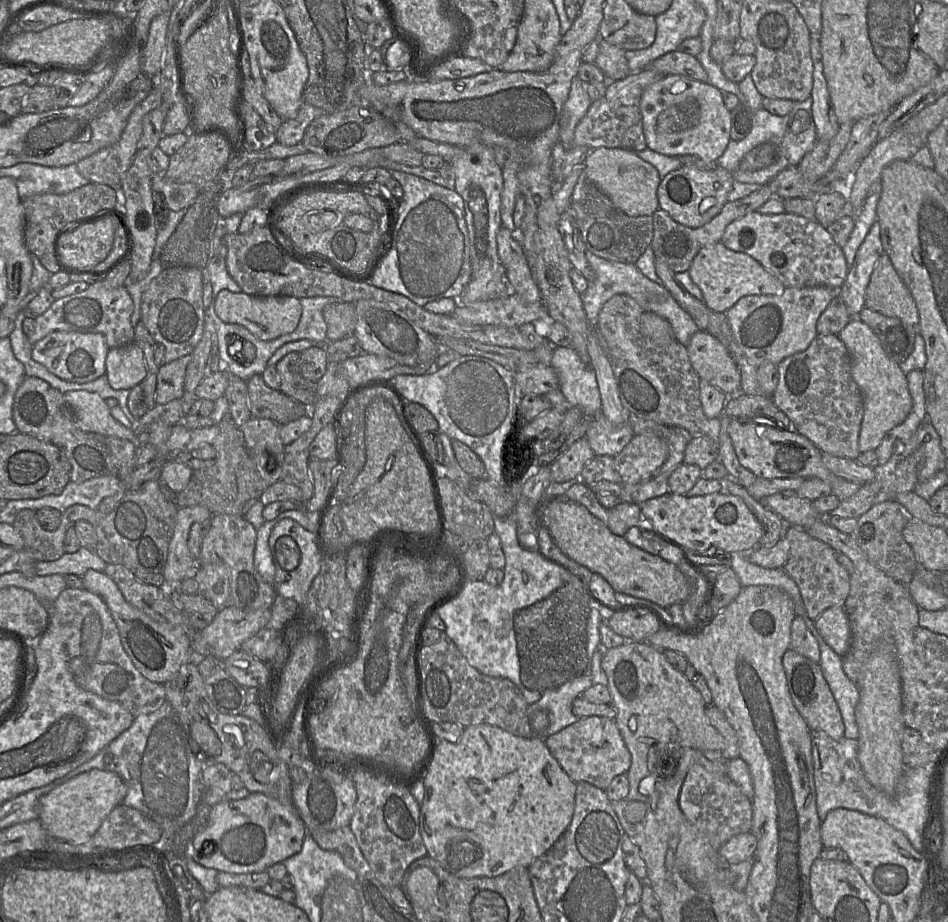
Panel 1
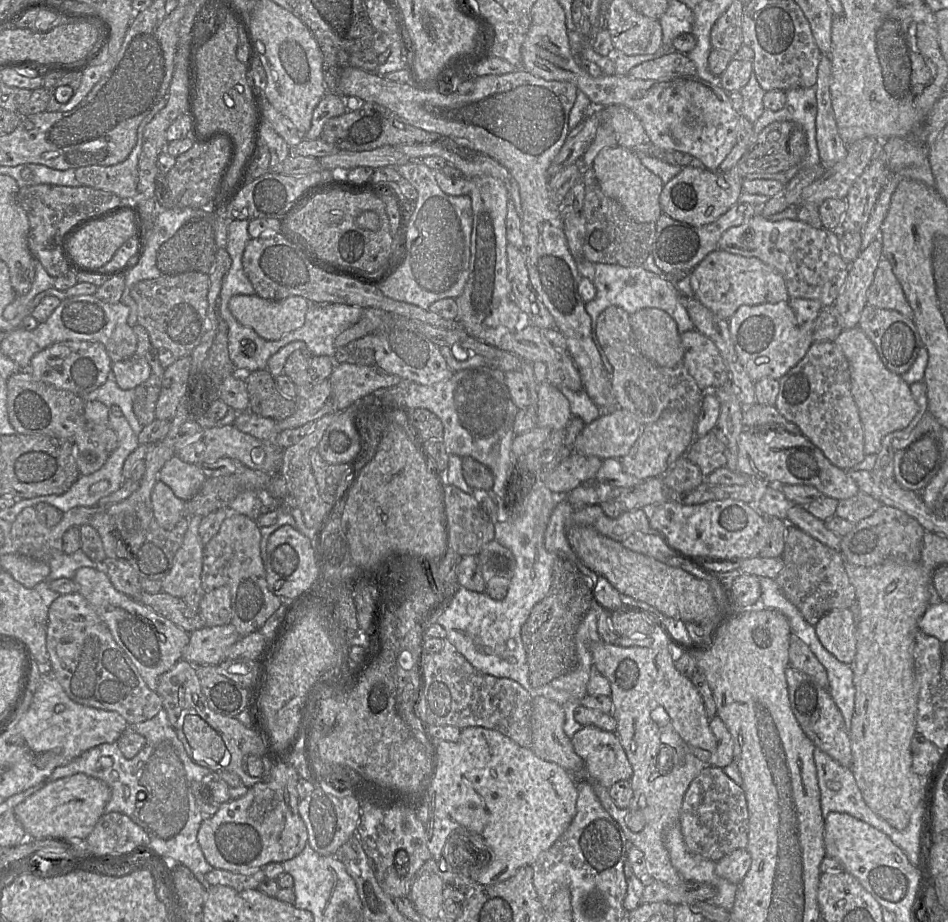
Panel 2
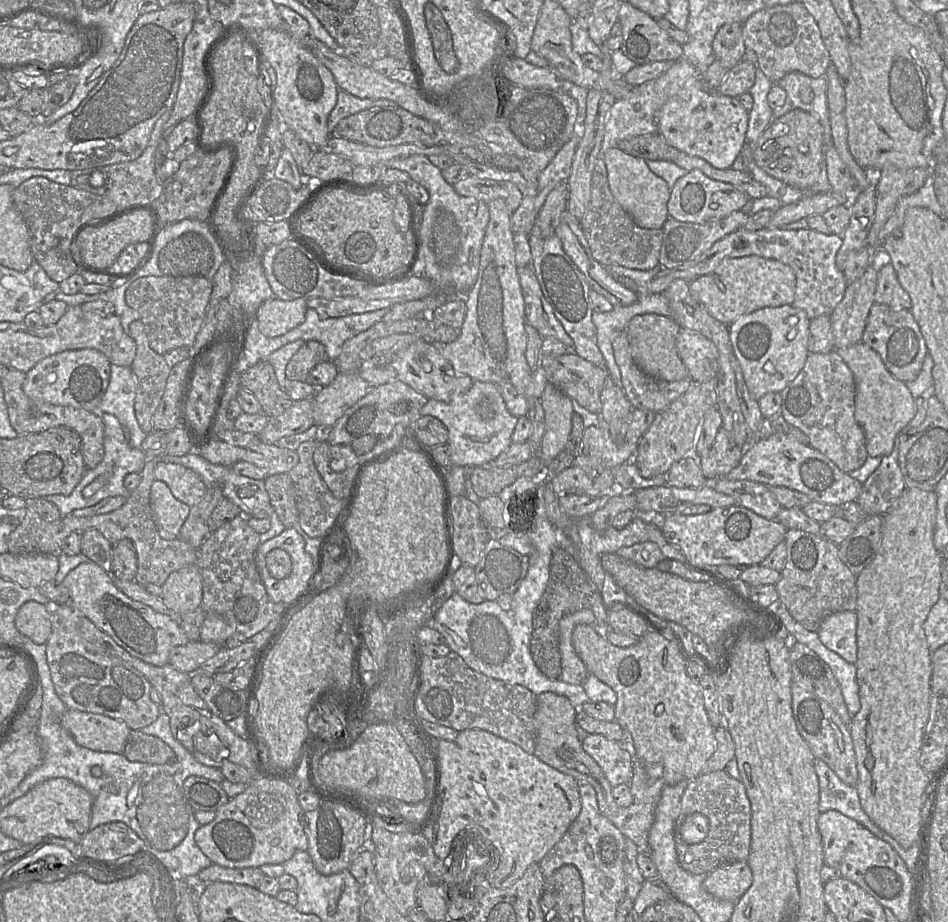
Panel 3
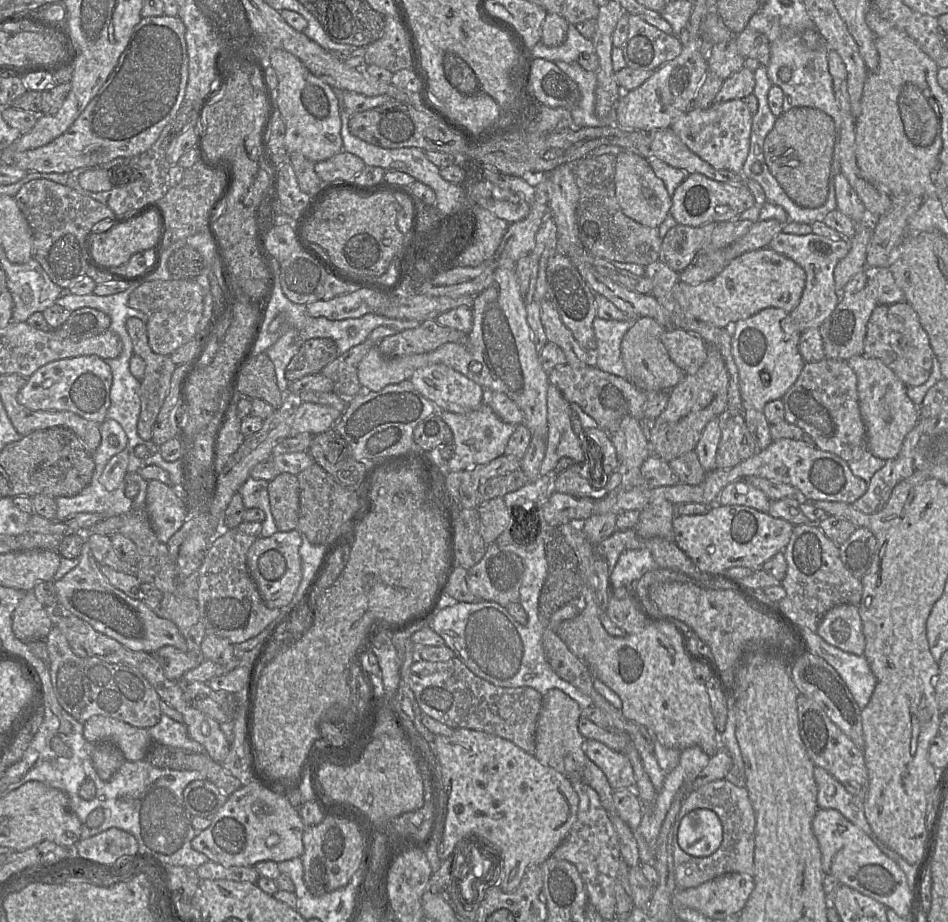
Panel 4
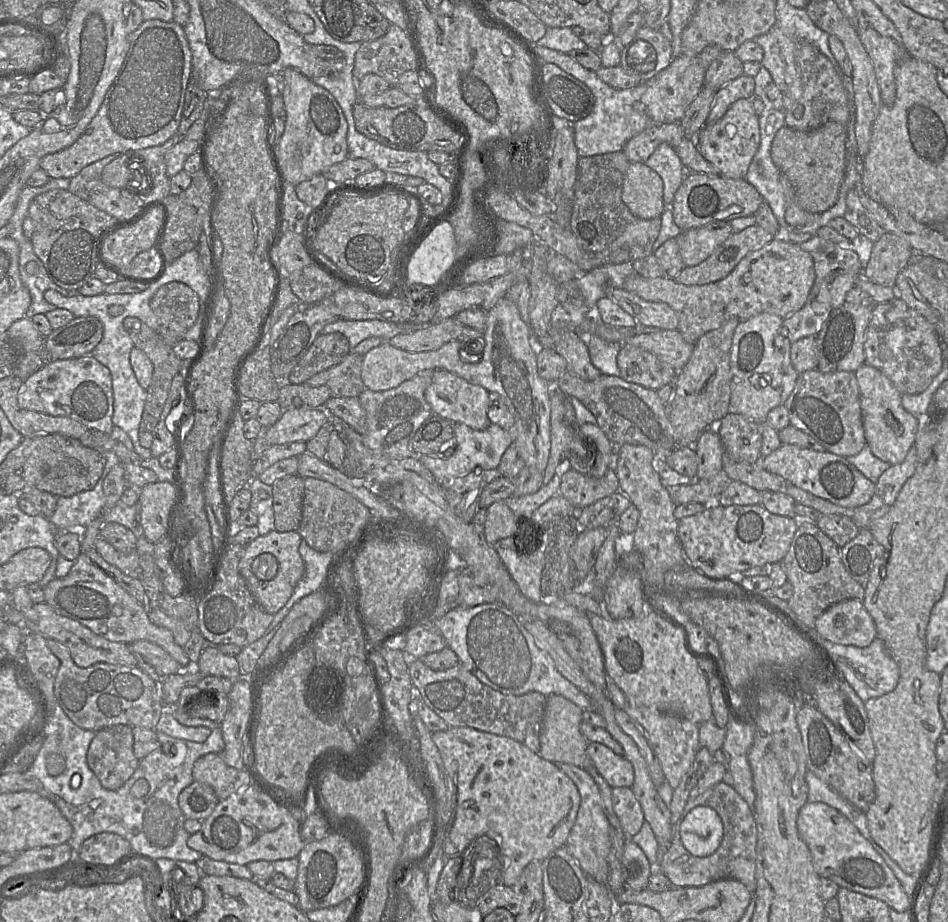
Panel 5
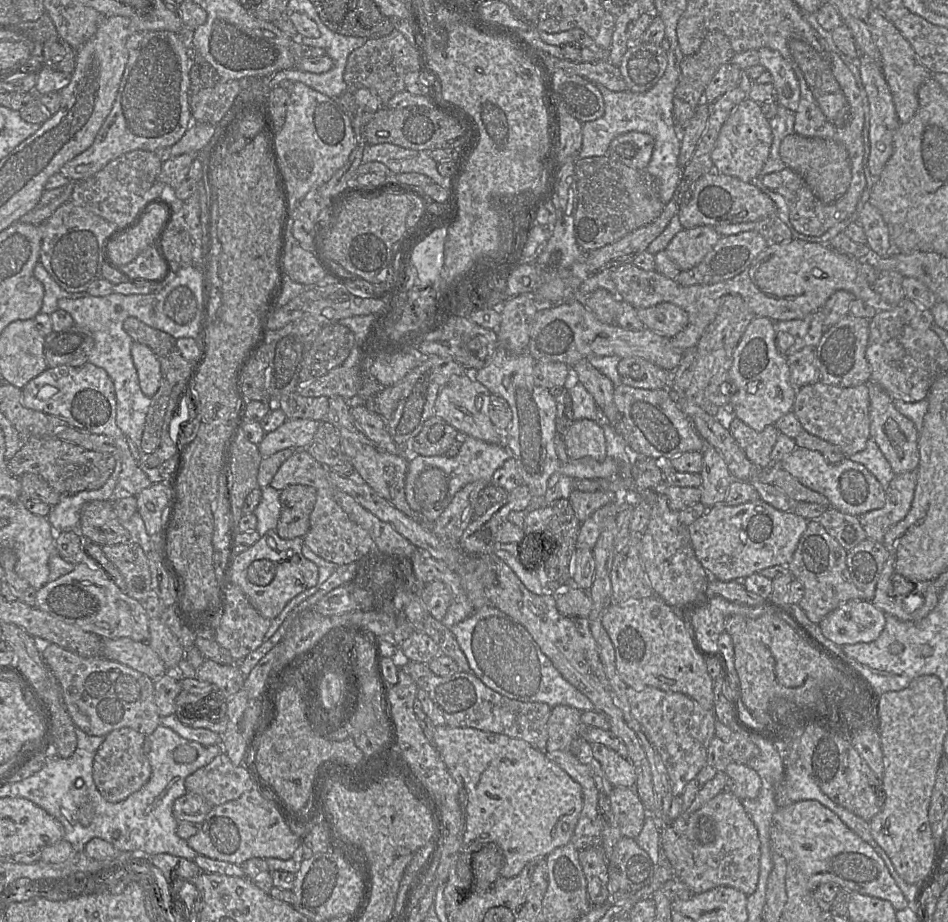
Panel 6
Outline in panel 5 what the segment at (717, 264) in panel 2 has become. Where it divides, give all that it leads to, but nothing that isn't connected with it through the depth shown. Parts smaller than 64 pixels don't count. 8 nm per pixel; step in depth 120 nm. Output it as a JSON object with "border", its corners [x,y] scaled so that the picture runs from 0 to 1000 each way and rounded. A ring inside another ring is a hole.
{"border":[[[818,256],[803,270],[788,275],[767,300],[756,306],[743,309],[722,309],[703,299],[681,302],[669,294],[659,303],[658,313],[679,325],[700,328],[706,331],[715,344],[714,358],[725,371],[733,372],[743,362],[758,356],[772,344],[787,347],[803,339],[812,339],[825,346],[830,345],[848,332],[859,305],[859,283],[855,275],[846,271],[843,265]]]}

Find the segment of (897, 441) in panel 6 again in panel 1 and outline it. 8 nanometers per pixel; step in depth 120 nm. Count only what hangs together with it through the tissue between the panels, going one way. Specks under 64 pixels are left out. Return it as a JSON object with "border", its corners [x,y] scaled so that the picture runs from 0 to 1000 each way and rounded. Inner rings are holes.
{"border":[[[905,344],[898,345],[884,364],[893,377],[898,390],[898,408],[910,430],[905,487],[907,491],[924,488],[934,471],[950,460],[962,445],[963,436],[956,407],[948,395],[936,386],[920,357]]]}

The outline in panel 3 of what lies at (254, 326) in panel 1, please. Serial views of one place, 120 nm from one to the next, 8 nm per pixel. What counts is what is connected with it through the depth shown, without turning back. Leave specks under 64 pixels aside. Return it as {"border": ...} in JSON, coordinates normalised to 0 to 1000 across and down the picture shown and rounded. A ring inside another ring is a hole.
{"border":[[[321,323],[283,324],[270,338],[272,357],[283,367],[300,363],[321,349],[324,334],[324,324]]]}

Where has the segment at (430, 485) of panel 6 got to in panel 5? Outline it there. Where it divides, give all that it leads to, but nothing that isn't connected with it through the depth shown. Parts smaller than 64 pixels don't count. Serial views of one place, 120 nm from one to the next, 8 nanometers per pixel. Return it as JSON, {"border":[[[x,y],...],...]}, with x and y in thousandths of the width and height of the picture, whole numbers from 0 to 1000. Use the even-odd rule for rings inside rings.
{"border":[[[477,459],[482,486],[479,492],[469,498],[457,497],[453,493],[441,493],[444,502],[454,510],[461,524],[468,530],[476,529],[483,517],[494,515],[502,508],[508,510],[524,509],[528,496],[540,480],[539,471],[527,462],[517,459],[509,466],[500,466],[489,459]]]}

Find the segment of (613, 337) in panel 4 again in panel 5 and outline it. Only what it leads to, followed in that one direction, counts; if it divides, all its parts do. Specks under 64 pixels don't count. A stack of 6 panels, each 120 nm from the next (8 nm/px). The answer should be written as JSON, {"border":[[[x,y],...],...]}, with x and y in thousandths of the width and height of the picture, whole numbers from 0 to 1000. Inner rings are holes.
{"border":[[[629,362],[611,364],[620,376],[624,395],[635,406],[654,409],[651,386],[657,374],[639,370]]]}

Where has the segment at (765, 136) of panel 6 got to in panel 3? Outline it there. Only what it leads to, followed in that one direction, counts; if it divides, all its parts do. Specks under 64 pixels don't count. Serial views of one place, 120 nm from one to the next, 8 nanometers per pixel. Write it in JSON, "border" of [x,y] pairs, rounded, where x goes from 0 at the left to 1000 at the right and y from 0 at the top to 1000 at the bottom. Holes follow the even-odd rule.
{"border":[[[728,86],[698,116],[693,144],[714,163],[737,170],[757,183],[771,182],[787,155],[790,121],[778,106],[763,103],[742,87]]]}

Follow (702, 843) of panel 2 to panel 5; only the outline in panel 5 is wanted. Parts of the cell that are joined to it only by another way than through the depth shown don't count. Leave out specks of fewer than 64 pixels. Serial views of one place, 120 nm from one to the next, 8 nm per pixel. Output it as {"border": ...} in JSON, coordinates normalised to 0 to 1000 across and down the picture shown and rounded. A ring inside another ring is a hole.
{"border":[[[759,848],[733,867],[726,867],[718,887],[722,887],[731,876],[745,874],[753,877],[763,893],[763,910],[756,922],[745,928],[731,928],[725,923],[716,906],[716,889],[710,894],[709,911],[699,926],[696,927],[696,938],[691,943],[698,946],[712,963],[739,962],[761,953],[775,953],[795,970],[797,965],[797,915],[799,896],[795,883],[775,856]]]}

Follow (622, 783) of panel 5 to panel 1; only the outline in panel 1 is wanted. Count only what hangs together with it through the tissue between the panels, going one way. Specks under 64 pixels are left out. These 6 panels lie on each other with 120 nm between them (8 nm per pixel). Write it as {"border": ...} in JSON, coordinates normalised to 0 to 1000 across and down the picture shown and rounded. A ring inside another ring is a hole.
{"border":[[[639,778],[612,779],[592,793],[577,798],[574,805],[581,819],[604,848],[619,848],[636,858],[649,842],[660,839],[666,829],[666,819],[650,782]]]}

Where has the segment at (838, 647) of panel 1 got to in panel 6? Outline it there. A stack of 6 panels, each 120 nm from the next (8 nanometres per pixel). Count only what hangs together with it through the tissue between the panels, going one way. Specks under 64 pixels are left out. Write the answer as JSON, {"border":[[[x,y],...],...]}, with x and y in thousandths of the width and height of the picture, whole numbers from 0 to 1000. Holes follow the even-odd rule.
{"border":[[[897,651],[876,664],[863,678],[870,692],[890,701],[923,695],[934,675],[935,666],[919,653]]]}

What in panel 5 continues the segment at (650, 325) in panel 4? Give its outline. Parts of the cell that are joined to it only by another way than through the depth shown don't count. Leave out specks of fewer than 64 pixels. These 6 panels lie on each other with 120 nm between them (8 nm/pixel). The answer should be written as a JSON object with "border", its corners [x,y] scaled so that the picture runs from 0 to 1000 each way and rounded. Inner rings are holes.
{"border":[[[668,374],[655,376],[651,396],[657,412],[691,424],[704,418],[715,405],[687,382]]]}

